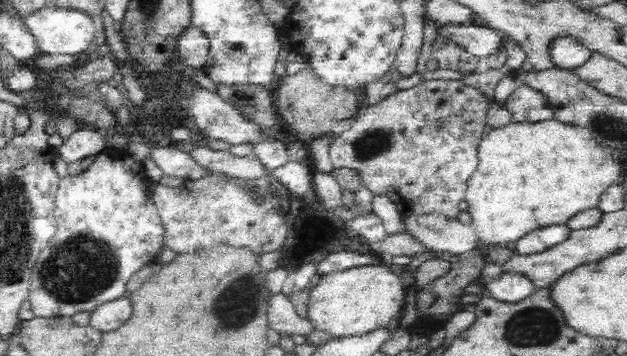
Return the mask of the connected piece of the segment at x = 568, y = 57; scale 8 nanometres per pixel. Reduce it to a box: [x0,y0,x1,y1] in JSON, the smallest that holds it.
[550,37,592,71]

